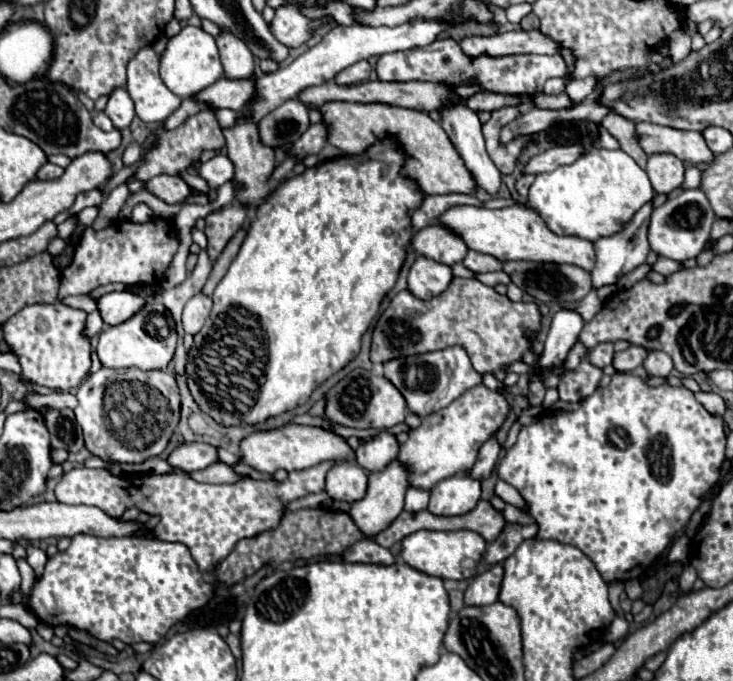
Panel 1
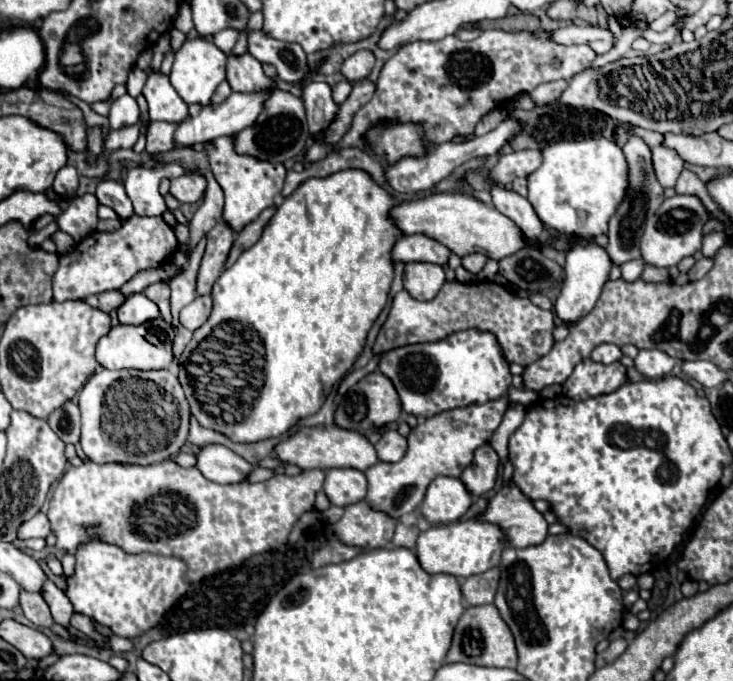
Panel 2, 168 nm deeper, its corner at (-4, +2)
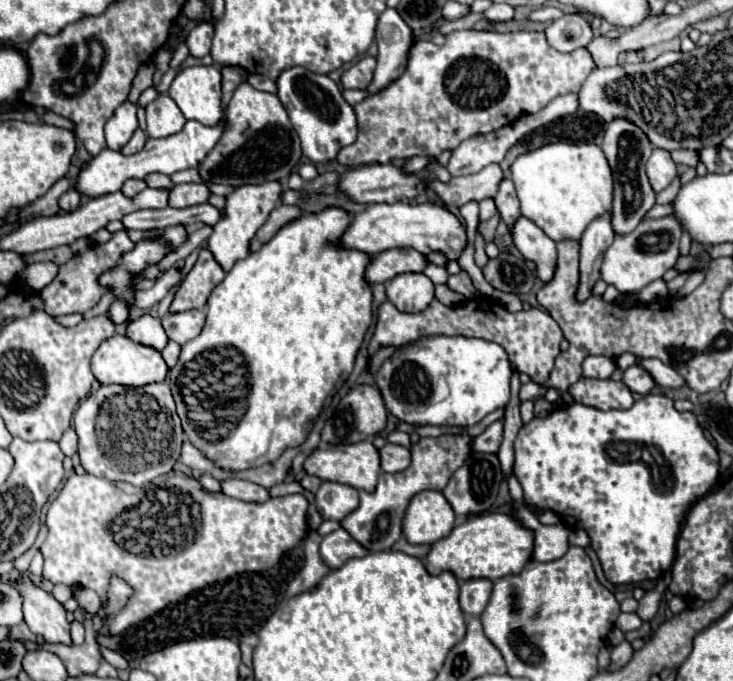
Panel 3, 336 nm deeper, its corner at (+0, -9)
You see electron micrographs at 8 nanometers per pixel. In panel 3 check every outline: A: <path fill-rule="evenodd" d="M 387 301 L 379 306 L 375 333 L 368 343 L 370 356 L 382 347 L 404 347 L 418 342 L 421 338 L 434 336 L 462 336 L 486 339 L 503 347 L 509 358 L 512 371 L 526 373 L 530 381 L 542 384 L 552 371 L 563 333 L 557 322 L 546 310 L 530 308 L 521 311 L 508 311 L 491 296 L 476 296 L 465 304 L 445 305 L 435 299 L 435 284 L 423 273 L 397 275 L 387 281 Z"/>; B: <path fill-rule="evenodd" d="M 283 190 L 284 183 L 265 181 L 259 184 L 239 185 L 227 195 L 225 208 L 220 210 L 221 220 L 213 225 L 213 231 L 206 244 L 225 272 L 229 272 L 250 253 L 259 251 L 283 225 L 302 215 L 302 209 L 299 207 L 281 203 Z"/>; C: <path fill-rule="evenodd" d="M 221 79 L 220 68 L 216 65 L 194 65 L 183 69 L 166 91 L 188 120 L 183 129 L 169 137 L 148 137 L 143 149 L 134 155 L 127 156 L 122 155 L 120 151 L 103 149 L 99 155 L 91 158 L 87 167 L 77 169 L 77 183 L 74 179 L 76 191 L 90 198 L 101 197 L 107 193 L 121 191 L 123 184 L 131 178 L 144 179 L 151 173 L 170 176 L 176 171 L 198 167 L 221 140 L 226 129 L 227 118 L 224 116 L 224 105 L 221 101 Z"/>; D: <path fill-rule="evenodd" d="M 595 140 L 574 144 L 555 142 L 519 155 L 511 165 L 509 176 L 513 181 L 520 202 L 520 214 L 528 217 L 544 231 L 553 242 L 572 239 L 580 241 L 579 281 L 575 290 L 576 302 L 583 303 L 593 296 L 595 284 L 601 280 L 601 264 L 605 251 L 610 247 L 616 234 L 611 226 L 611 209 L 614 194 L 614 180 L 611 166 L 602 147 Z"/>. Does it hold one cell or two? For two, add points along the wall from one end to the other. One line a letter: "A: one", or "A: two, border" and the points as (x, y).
A: two, border (434, 298), (423, 310), (418, 312), (405, 312), (388, 300)
B: two, border (280, 203), (268, 215), (250, 239), (248, 245), (250, 252)
C: two, border (224, 116), (211, 125), (202, 124), (194, 119), (188, 120)
D: two, border (610, 212), (607, 211), (592, 221), (582, 232), (580, 240)

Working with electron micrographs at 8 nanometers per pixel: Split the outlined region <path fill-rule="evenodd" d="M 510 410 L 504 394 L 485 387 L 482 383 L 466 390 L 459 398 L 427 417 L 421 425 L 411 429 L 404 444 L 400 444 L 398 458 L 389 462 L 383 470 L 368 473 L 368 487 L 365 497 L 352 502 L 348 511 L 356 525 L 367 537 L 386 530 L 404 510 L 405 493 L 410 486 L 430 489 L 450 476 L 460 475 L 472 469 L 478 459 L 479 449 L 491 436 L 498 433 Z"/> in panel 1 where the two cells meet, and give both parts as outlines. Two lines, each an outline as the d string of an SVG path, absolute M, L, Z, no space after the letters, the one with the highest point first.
M482 383L466 390L459 398L427 417L421 425L411 429L404 444L400 444L398 460L411 471L410 486L430 489L450 476L472 469L479 449L491 436L498 433L510 410L504 394L485 387Z
M398 458L389 462L383 470L368 473L365 497L358 502L352 502L352 508L348 511L361 532L364 532L367 537L375 537L376 534L382 533L382 530L386 530L387 526L399 517L400 512L404 510L403 500L411 484L410 477L411 471Z

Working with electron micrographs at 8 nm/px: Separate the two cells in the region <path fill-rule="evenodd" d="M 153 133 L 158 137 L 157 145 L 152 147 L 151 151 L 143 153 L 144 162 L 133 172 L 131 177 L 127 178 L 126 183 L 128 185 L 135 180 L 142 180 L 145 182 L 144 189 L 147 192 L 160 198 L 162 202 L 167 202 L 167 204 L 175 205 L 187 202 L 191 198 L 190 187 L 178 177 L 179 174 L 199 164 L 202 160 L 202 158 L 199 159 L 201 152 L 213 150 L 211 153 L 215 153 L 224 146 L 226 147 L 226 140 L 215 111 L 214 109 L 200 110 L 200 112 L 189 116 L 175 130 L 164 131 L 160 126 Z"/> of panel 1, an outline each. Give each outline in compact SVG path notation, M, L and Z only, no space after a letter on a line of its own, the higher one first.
M214 109L200 110L200 112L192 114L175 130L164 131L160 126L153 133L158 137L158 143L152 147L151 151L143 153L144 162L133 172L131 177L127 178L127 185L135 180L146 182L146 180L160 175L179 176L181 172L185 172L201 162L202 158L199 159L201 152L213 150L211 153L215 153L224 146L226 147L226 140Z
M155 176L146 180L144 185L147 192L167 204L184 203L191 198L190 187L178 176Z

